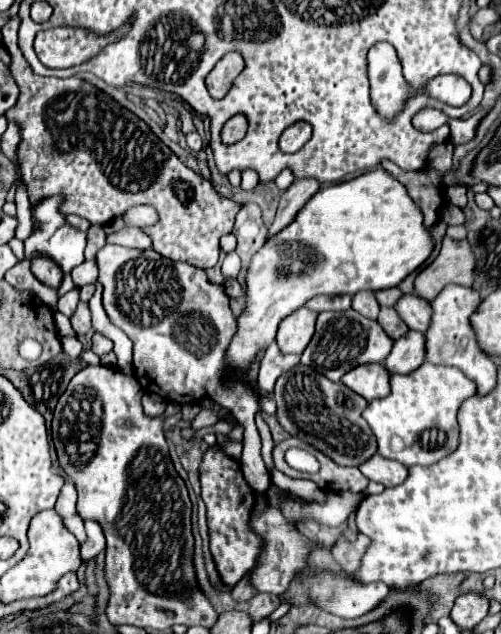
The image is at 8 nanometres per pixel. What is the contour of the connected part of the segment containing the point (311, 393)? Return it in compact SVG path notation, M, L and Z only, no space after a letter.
M298 364L290 372L284 372L278 378L276 388L274 388L274 400L276 400L276 406L278 406L276 418L278 418L280 426L290 436L296 436L296 438L304 440L306 444L314 446L316 450L320 450L322 454L332 458L336 464L340 464L340 466L360 466L360 462L368 460L376 452L376 438L374 438L370 426L360 416L362 410L368 406L368 402L362 396L358 396L356 392L352 392L348 386L344 386L342 382L330 382L328 378L324 378L322 374L318 374L310 366Z

